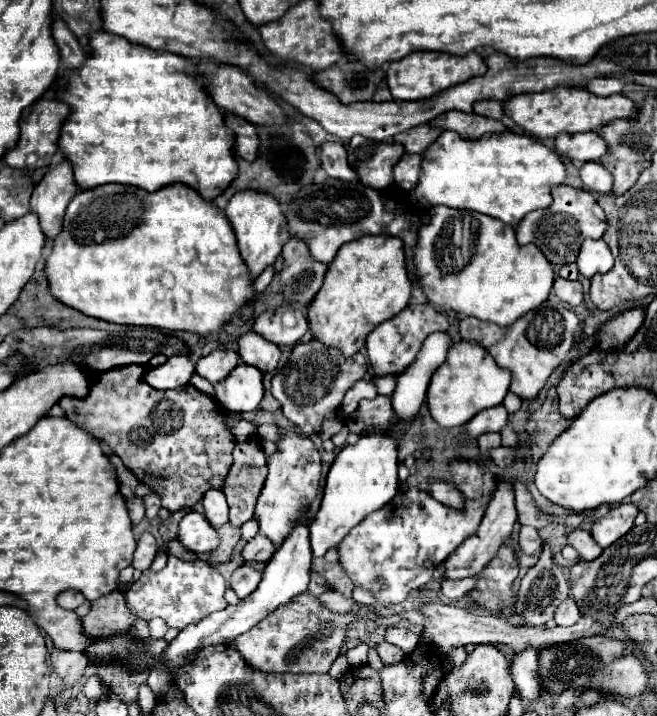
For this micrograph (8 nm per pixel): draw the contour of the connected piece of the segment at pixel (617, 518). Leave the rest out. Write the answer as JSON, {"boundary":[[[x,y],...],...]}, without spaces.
{"boundary":[[[634,504],[614,506],[606,516],[598,518],[592,524],[592,538],[596,540],[600,548],[610,546],[612,542],[616,542],[620,536],[624,536],[632,528],[636,514],[638,514],[638,506]]]}

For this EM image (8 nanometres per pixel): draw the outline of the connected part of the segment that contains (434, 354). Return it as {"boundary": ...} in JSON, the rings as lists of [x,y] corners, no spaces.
{"boundary":[[[434,332],[428,340],[424,340],[424,346],[418,352],[416,360],[410,364],[410,368],[406,368],[406,372],[398,376],[392,404],[402,422],[410,422],[416,418],[424,402],[430,376],[436,372],[436,368],[444,364],[452,344],[454,340],[448,332]]]}

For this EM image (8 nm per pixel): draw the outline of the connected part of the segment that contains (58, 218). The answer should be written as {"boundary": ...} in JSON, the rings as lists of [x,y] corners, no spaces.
{"boundary":[[[60,162],[34,186],[30,210],[40,218],[40,228],[48,240],[62,232],[64,212],[76,190],[78,186],[70,162]]]}

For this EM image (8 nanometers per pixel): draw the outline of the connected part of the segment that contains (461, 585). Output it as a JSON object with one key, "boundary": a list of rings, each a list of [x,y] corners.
{"boundary":[[[476,574],[476,576],[470,576],[470,578],[466,578],[466,580],[444,580],[444,582],[440,584],[440,590],[442,590],[442,594],[444,594],[446,598],[456,600],[456,598],[464,596],[466,592],[470,592],[472,588],[476,588],[476,584],[478,584],[480,578],[482,578],[482,576]]]}

